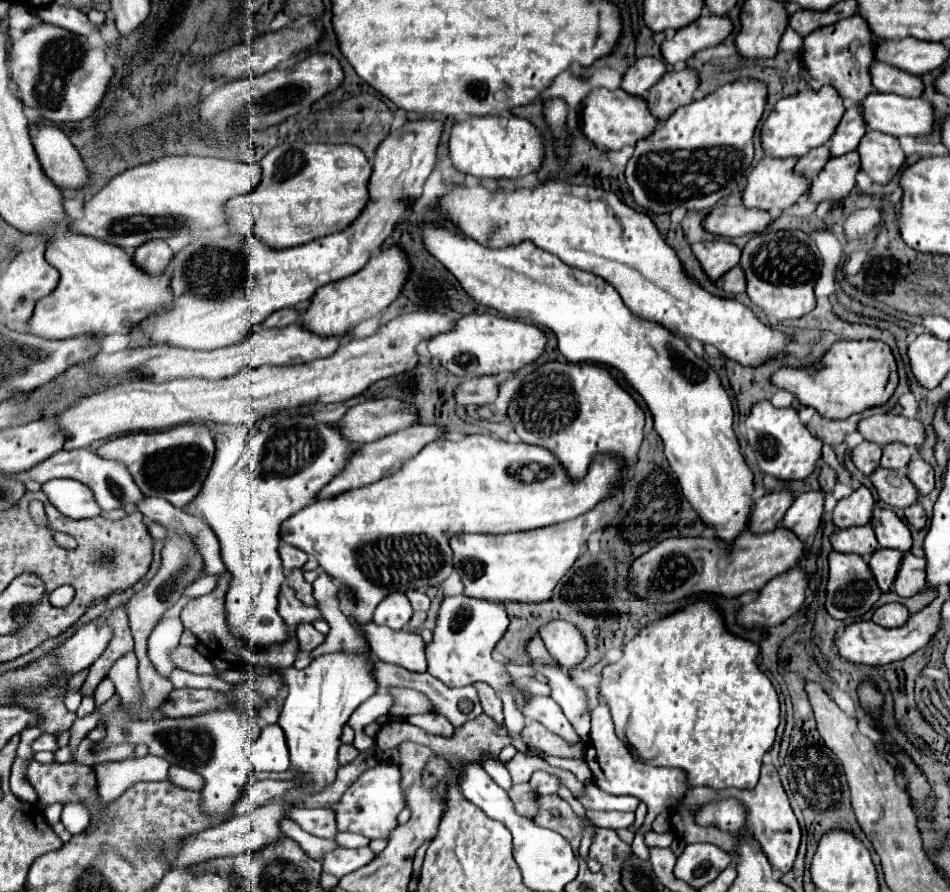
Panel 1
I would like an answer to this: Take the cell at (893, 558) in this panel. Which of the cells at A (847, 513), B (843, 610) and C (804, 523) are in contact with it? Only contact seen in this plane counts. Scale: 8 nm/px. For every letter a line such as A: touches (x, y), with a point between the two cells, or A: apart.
A: apart
B: touches (874, 577)
C: apart

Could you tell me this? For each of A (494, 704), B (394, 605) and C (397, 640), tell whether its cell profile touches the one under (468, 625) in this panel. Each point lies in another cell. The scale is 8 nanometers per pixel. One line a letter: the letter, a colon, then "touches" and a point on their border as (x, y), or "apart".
A: touches (495, 694)
B: apart
C: touches (426, 657)

